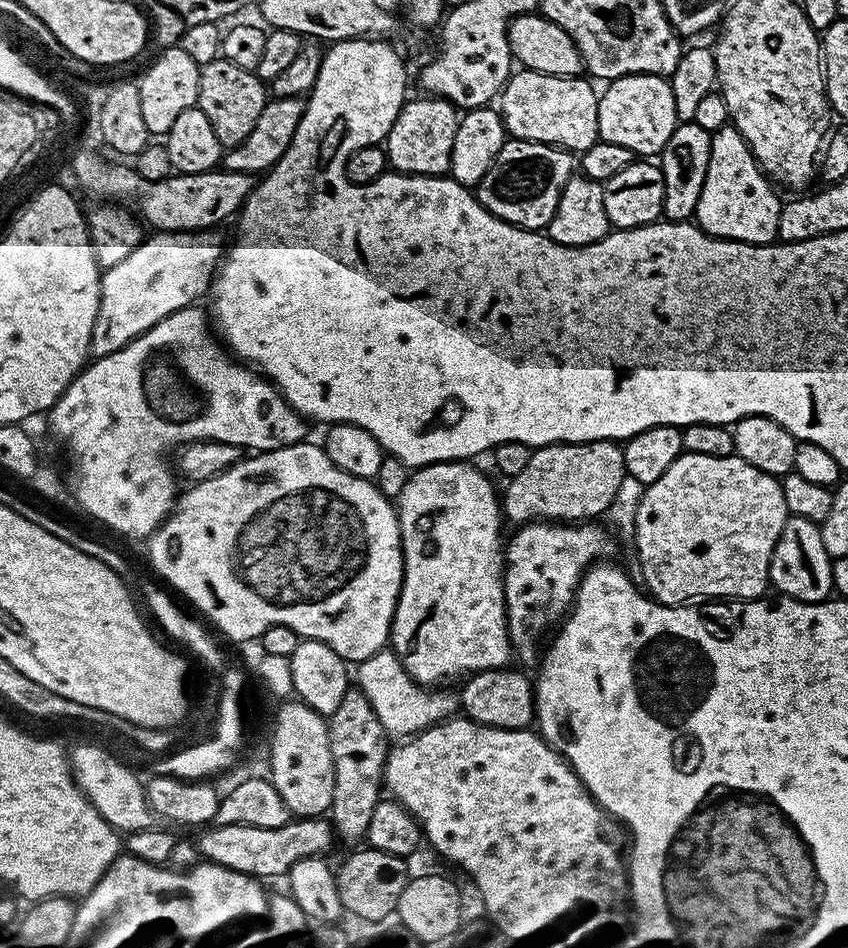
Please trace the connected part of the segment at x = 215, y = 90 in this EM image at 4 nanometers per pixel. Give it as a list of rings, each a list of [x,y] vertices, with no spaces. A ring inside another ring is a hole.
[[[221,58],[200,65],[196,102],[202,114],[210,118],[210,126],[214,126],[214,134],[218,134],[221,146],[236,148],[252,133],[258,114],[262,114],[266,103],[266,84],[253,69],[234,66],[234,62]]]

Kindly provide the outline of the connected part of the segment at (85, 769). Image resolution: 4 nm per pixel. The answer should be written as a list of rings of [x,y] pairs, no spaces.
[[[80,744],[71,749],[70,767],[76,785],[106,823],[124,834],[153,827],[154,813],[148,804],[145,785],[118,757],[96,744]]]

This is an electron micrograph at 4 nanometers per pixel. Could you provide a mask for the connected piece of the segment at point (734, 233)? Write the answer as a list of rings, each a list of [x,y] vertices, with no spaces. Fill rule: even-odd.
[[[729,122],[712,133],[710,166],[706,166],[706,180],[702,182],[702,192],[698,194],[695,223],[703,232],[717,236],[719,240],[737,240],[747,244],[773,243],[778,237],[778,218],[782,207],[782,199],[775,190],[773,181],[765,176],[760,163],[754,158],[746,138],[742,138],[739,130]]]

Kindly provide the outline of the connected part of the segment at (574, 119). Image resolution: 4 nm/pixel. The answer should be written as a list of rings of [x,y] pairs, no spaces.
[[[527,70],[513,71],[504,90],[498,97],[498,111],[504,120],[504,131],[513,140],[533,140],[539,144],[559,146],[573,154],[581,154],[600,140],[598,130],[598,102],[600,97],[597,89],[592,89],[593,81],[580,76],[551,76],[541,72]]]

